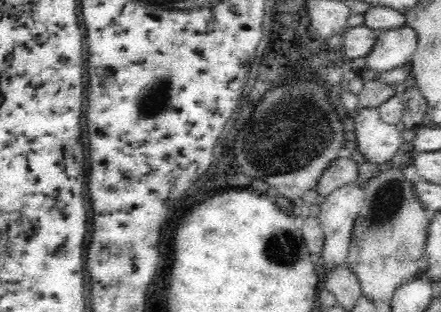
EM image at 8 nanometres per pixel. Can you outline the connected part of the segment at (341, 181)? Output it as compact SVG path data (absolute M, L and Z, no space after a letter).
M337 157L324 169L324 173L320 175L318 183L315 187L320 195L330 195L334 189L350 183L356 182L358 177L358 165L350 158Z

